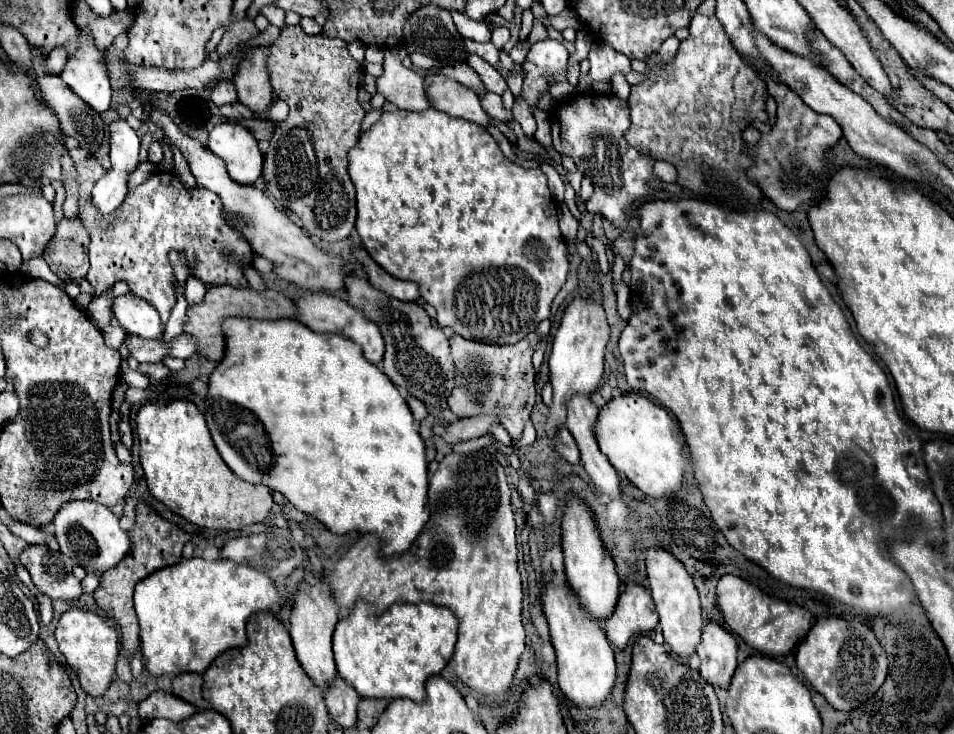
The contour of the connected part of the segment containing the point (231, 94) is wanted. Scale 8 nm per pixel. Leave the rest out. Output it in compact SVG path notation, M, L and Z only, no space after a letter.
M221 80L221 84L215 84L211 90L211 100L217 106L225 106L225 104L235 104L237 102L237 92L231 80Z

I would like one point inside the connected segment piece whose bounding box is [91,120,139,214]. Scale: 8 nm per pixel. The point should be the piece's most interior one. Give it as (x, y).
(111, 189)

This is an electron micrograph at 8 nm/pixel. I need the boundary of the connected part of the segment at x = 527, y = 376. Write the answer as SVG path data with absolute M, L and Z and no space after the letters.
M531 332L513 346L477 344L465 340L459 334L449 338L451 354L457 366L457 388L451 392L447 404L457 418L471 418L479 414L497 412L501 416L501 426L517 442L523 434L523 424L529 420L535 406L535 372L531 364L533 350L541 338Z

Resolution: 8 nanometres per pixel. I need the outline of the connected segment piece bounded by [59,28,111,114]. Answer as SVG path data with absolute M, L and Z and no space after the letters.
M79 28L81 48L67 60L61 80L95 112L105 112L111 106L111 84L105 68L105 52L93 48L89 34Z

